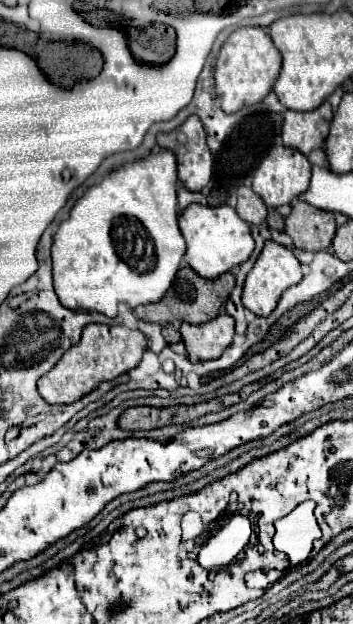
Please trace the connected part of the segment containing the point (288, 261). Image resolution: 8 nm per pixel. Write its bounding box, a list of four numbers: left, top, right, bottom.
[242,241,302,317]

